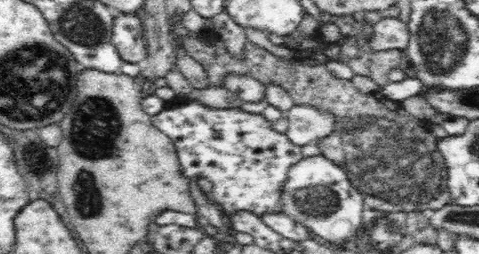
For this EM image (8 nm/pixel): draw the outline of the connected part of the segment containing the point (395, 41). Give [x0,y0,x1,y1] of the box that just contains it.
[366,16,409,53]

